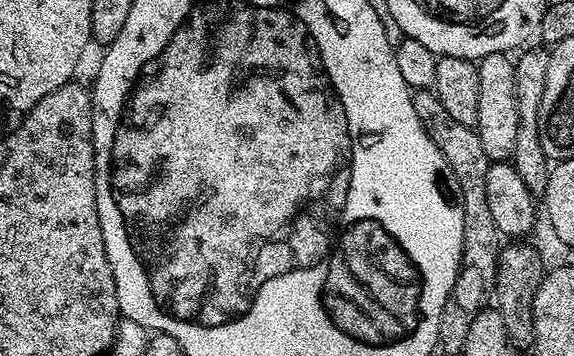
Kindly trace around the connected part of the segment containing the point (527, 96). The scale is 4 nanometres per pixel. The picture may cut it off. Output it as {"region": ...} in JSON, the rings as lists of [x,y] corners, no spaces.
{"region":[[[545,48],[529,49],[522,49],[515,58],[515,100],[519,108],[519,132],[515,136],[515,152],[511,164],[519,172],[519,176],[523,176],[523,184],[527,184],[529,191],[534,196],[541,196],[544,195],[547,188],[551,169],[550,159],[546,158],[541,143],[543,137],[541,101],[543,100],[543,87],[547,84],[549,50]]]}

